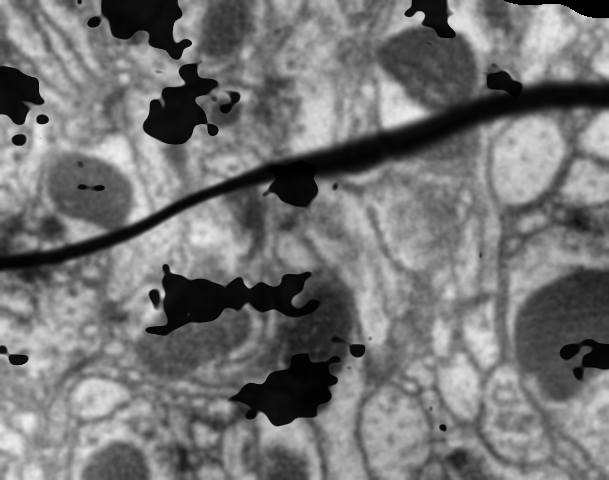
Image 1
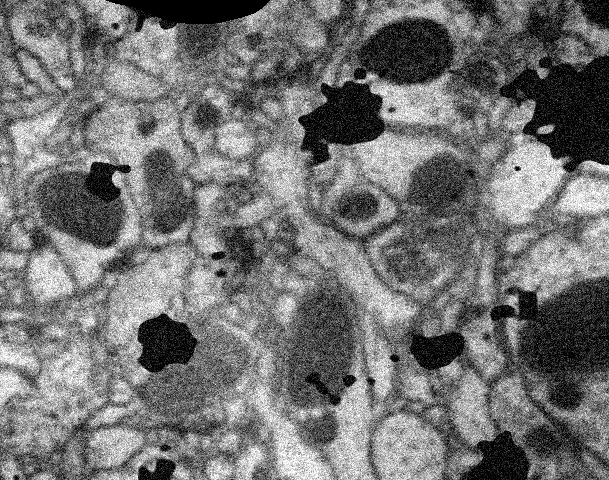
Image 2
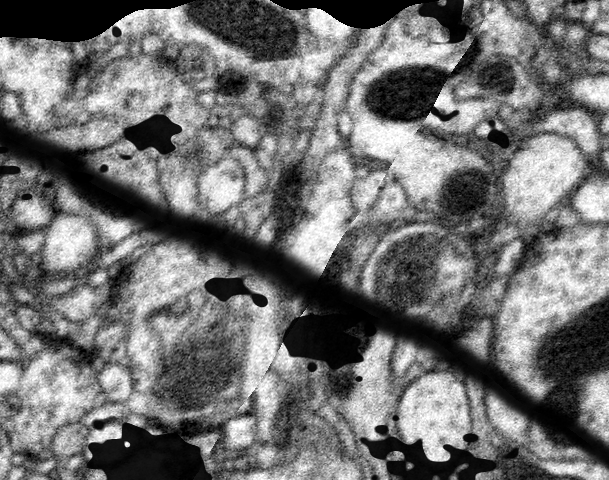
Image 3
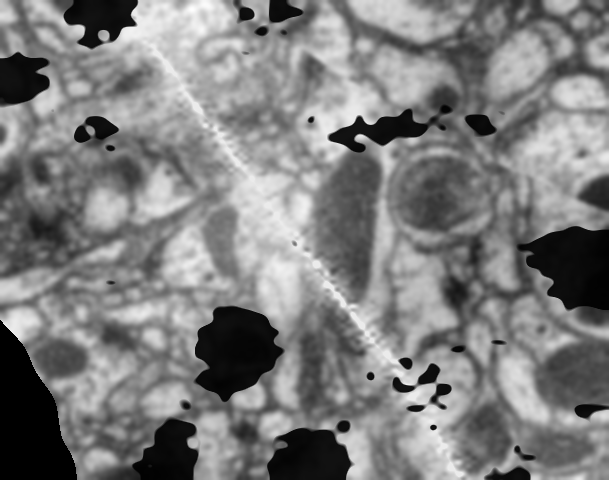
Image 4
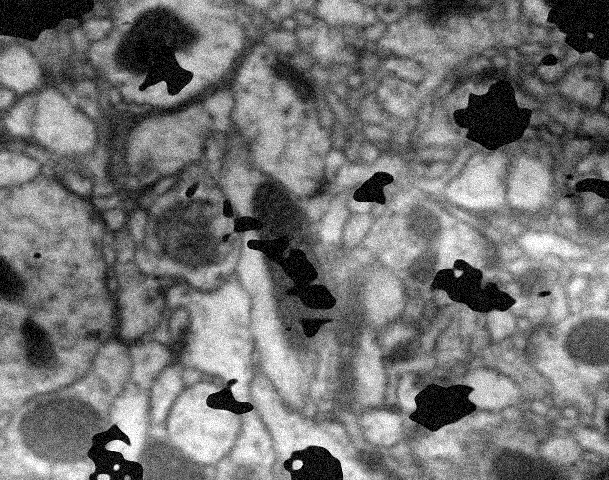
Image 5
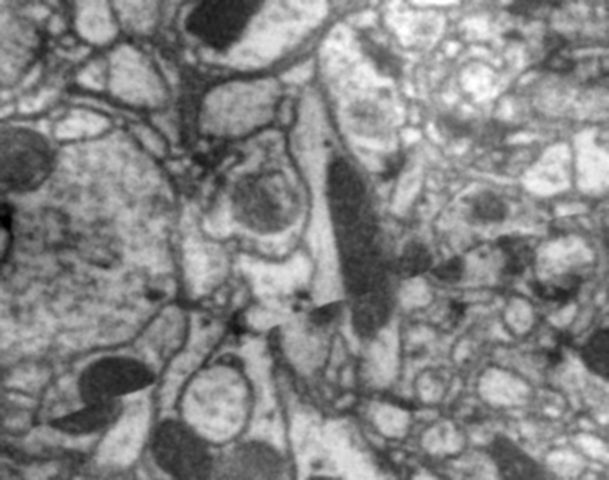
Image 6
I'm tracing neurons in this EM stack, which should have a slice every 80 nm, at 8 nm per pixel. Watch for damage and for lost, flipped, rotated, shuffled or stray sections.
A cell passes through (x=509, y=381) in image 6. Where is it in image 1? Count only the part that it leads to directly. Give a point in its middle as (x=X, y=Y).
(x=94, y=398)

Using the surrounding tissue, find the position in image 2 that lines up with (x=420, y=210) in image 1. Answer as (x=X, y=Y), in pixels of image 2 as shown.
(x=422, y=250)

